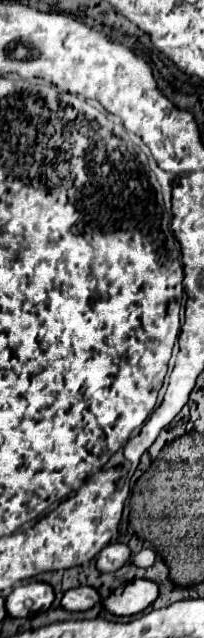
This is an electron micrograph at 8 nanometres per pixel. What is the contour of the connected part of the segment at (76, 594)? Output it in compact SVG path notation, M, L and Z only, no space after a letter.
M84 586L84 588L72 588L64 594L62 598L62 608L70 612L82 612L92 608L96 602L100 602L100 596L94 588Z

